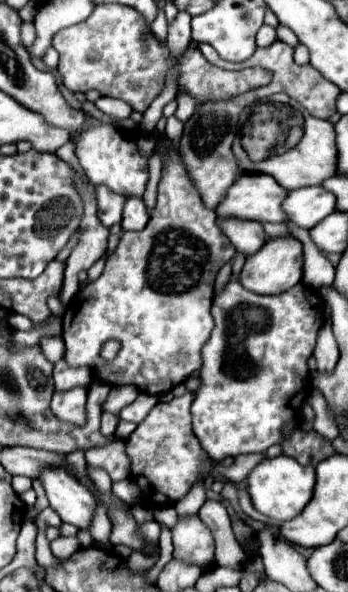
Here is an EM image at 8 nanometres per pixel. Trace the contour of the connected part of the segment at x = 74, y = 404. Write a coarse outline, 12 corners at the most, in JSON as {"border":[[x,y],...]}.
{"border":[[88,389],[54,392],[52,412],[73,424],[86,421]]}

